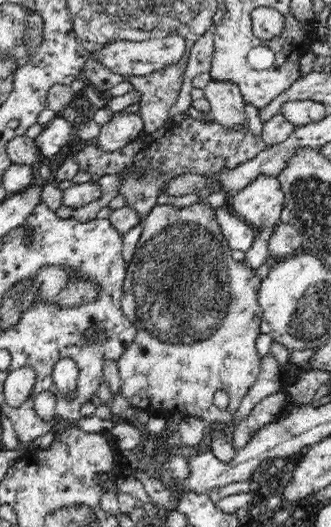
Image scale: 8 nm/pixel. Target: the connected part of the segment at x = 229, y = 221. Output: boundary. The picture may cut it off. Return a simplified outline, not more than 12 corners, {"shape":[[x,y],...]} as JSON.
{"shape":[[228,204],[214,210],[231,249],[246,252],[256,230]]}

